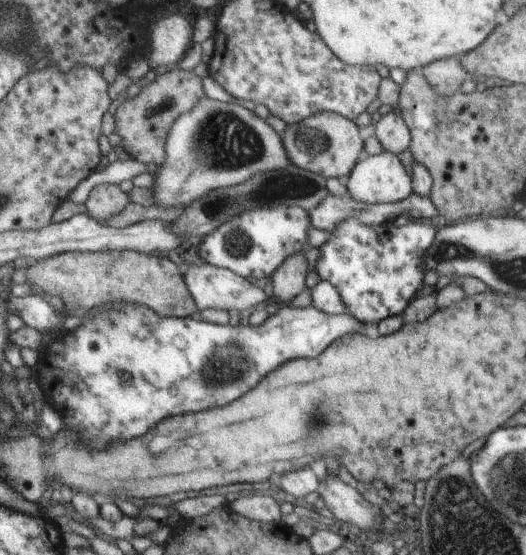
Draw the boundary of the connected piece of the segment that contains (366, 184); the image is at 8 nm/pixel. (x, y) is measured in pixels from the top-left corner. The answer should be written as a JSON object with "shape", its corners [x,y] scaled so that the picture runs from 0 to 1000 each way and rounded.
{"shape":[[[722,274],[715,279],[696,279],[681,292],[662,314],[662,328],[656,335],[660,355],[684,366],[724,369],[730,366],[753,366],[768,362],[779,353],[779,321],[768,299],[757,292],[753,281],[740,274]]]}

